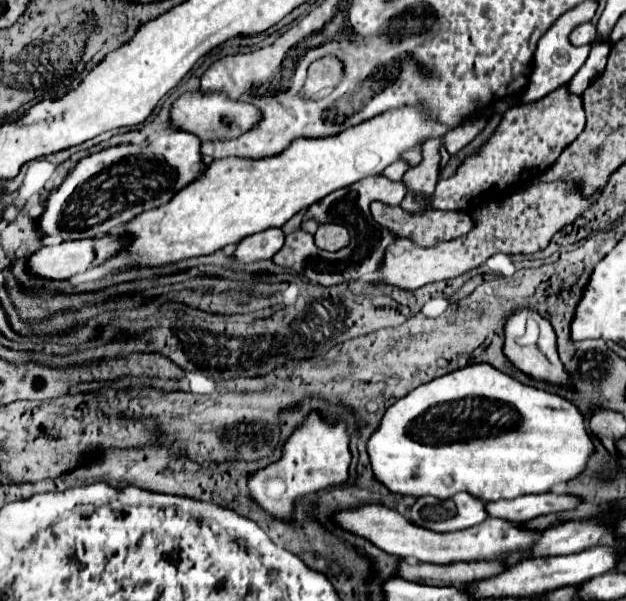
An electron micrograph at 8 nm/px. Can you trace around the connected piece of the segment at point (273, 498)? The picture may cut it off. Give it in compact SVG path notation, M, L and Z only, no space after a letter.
M311 411L302 425L288 438L282 459L250 475L248 487L252 491L252 497L260 501L262 509L290 525L294 497L326 487L336 487L348 479L348 465L352 461L352 455L348 451L348 439L350 435L344 423L326 425L317 411Z

